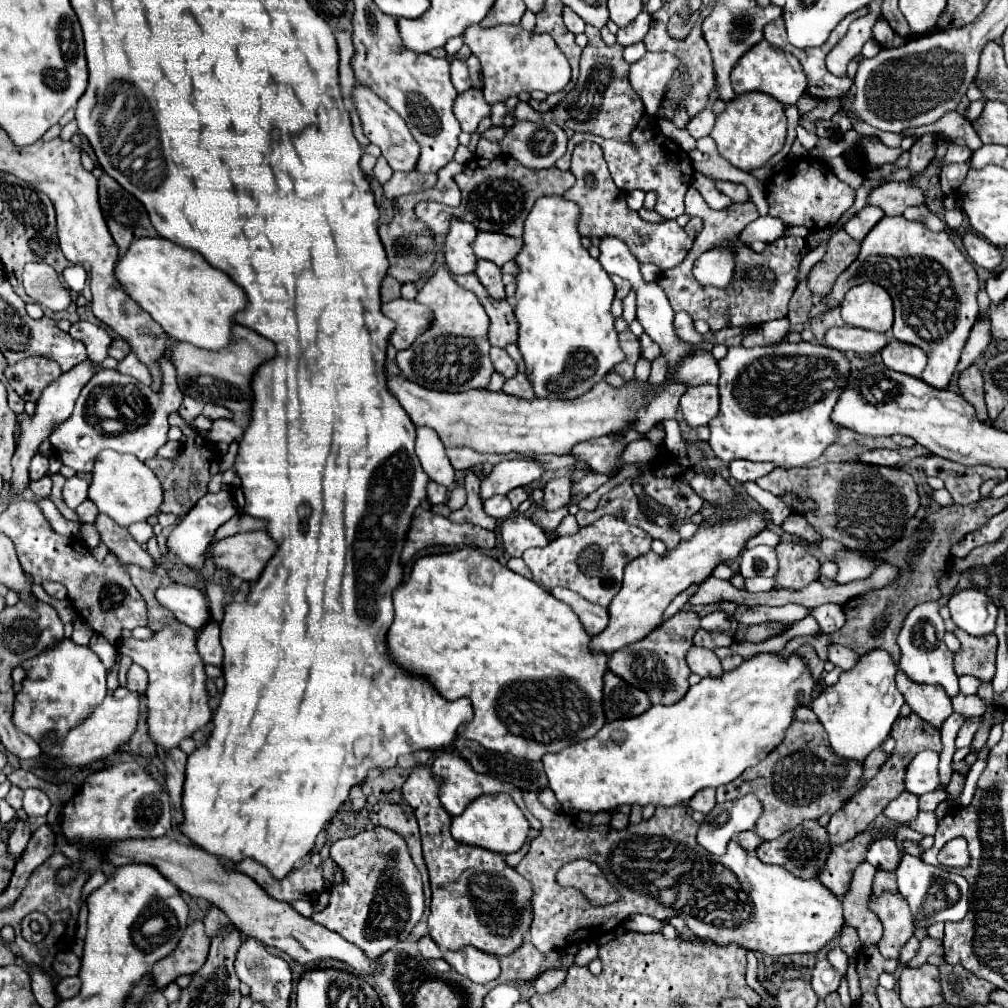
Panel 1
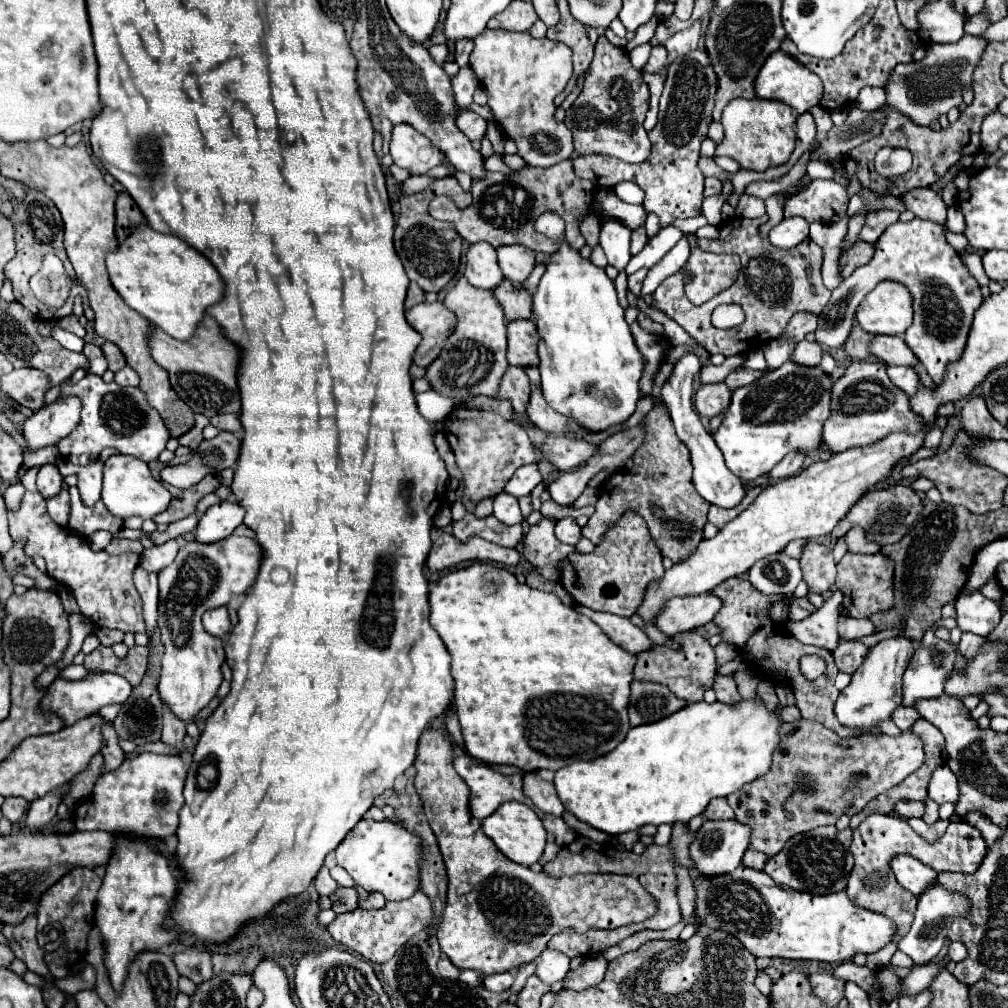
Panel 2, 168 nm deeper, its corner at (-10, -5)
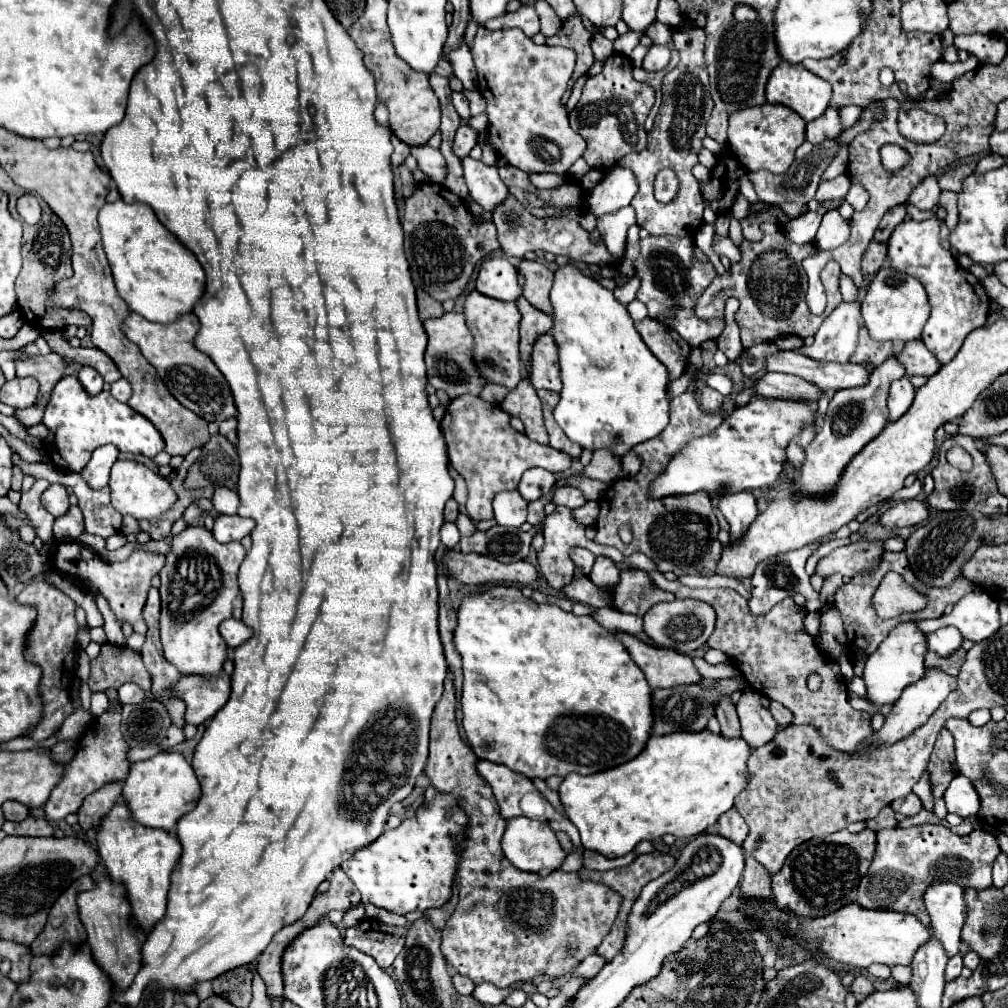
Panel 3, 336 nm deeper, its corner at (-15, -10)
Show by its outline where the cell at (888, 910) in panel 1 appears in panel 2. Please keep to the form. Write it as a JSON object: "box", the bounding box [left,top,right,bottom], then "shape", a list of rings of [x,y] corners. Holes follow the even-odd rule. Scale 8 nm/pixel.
{"box":[847,814,987,942],"shape":[[[873,814],[867,816],[853,832],[853,842],[851,842],[851,854],[855,858],[855,868],[849,876],[847,884],[847,896],[855,906],[875,910],[879,914],[889,916],[897,926],[899,934],[895,942],[909,932],[917,908],[917,896],[907,892],[897,880],[895,874],[891,872],[891,860],[899,854],[909,854],[917,858],[919,862],[930,866],[937,873],[941,872],[961,872],[961,874],[971,874],[977,872],[979,864],[983,862],[983,856],[987,854],[985,840],[981,832],[967,824],[967,822],[951,822],[945,834],[933,842],[927,842],[921,838],[909,824],[907,820],[899,816],[883,816],[883,814]]]}

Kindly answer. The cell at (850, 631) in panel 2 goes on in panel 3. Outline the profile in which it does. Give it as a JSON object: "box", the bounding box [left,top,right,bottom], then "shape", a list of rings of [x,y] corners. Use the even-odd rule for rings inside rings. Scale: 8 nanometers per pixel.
{"box":[914,591,1000,643],"shape":[[[972,591],[954,605],[950,615],[914,622],[924,633],[936,631],[946,625],[954,625],[960,629],[964,639],[978,643],[978,641],[988,639],[1000,629],[998,601],[988,593]]]}

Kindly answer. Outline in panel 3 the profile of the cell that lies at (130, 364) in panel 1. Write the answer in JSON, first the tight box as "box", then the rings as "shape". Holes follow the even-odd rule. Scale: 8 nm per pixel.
{"box":[112,377,132,403],"shape":[[[122,377],[122,379],[118,379],[118,381],[114,381],[112,383],[112,395],[118,399],[118,401],[122,401],[122,403],[126,403],[130,397],[132,397],[132,385]]]}

